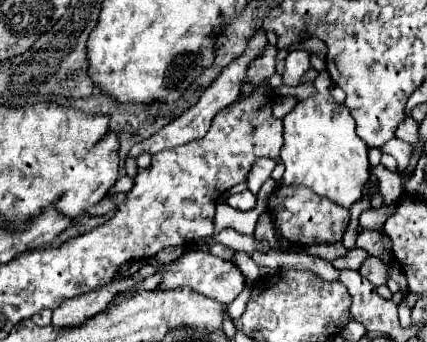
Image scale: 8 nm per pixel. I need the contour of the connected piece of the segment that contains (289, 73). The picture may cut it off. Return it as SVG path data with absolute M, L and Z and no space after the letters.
M293 50L285 58L285 72L283 72L283 84L285 86L297 86L301 76L311 68L309 64L311 52L307 50Z

